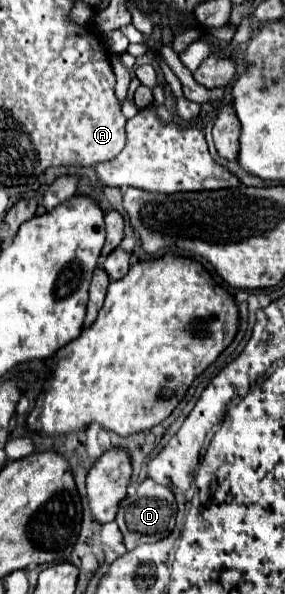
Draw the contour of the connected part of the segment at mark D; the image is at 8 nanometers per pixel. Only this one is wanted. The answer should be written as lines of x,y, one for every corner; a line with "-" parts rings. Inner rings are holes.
150,477
146,481
142,481
138,491
134,495
126,497
120,503
120,509
118,509
118,515
116,515
118,527
120,527
122,535
124,535
126,549
132,551
142,543
156,543
156,541
168,537
172,533
172,529
174,529
176,513
178,513
178,505
176,505
174,493
168,487
158,485

